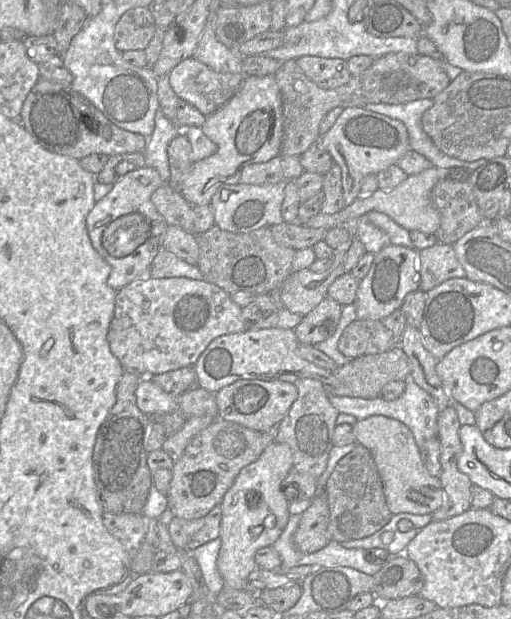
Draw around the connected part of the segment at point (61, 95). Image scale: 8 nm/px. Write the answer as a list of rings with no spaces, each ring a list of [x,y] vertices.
[[[40,78],[23,103],[19,122],[46,150],[79,161],[94,153],[107,156],[144,153],[148,138],[110,123],[102,125],[92,114],[90,107],[87,107],[87,102],[89,101],[75,92],[71,85]]]

